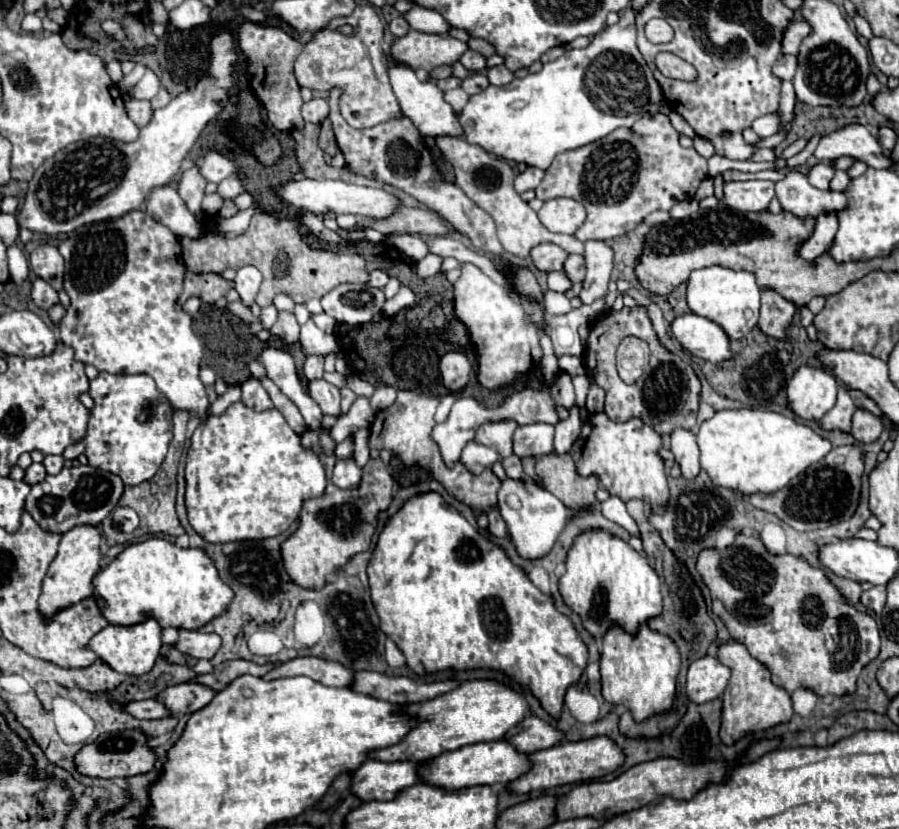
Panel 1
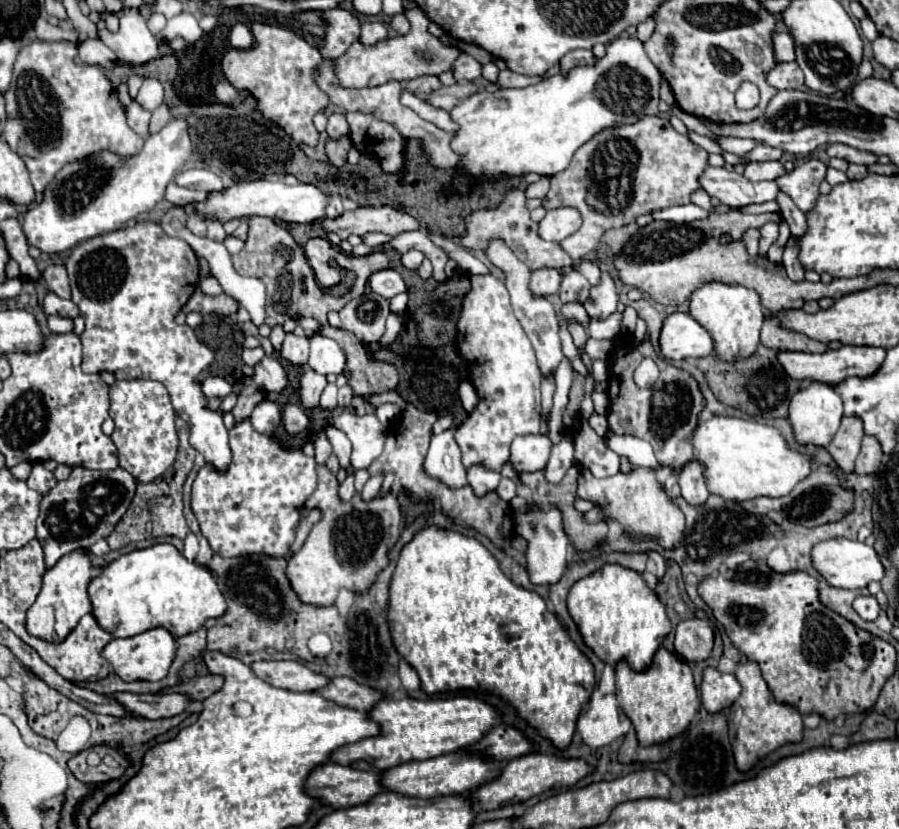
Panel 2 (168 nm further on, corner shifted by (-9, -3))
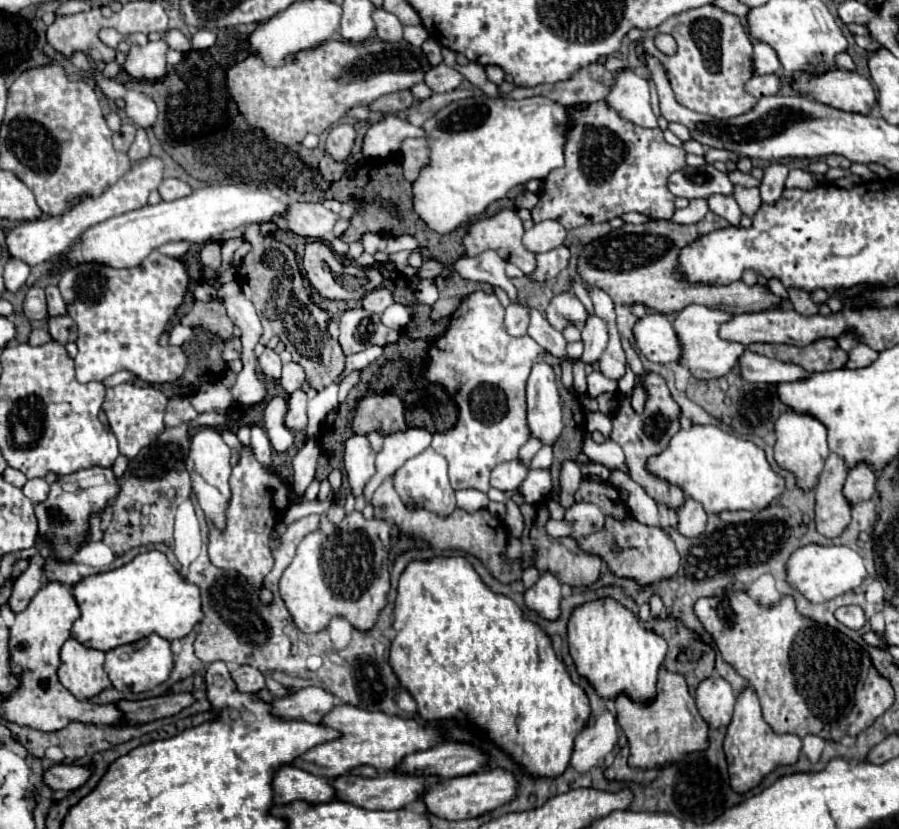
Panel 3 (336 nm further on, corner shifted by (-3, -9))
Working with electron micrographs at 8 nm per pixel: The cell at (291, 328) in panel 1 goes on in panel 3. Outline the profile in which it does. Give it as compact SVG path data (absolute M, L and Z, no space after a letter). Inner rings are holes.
M286 363L284 367L282 367L282 377L280 377L280 385L288 391L288 393L292 393L292 391L296 391L298 387L302 387L302 383L304 383L304 379L306 379L306 375L304 375L304 369L300 367L300 363Z

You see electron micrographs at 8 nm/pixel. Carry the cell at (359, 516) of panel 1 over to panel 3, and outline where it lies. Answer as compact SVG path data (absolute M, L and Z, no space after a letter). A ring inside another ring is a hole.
M356 511L338 525L332 525L322 515L320 529L302 539L292 563L282 573L280 597L304 633L328 627L334 615L346 617L360 631L368 631L374 625L390 589L388 551L378 537L378 527L380 521L376 517L364 519Z

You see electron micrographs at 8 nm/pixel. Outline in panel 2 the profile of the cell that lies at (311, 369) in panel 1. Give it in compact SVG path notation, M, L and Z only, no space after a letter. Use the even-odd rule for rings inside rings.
M310 367L304 369L300 377L300 401L306 409L318 407L318 399L322 395L322 389L326 387L326 377L314 373Z

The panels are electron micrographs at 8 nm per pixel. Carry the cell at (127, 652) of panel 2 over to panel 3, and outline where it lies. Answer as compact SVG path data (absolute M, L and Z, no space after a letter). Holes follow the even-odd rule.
M148 635L142 641L110 649L106 653L104 671L108 673L112 685L118 691L138 691L140 693L140 691L154 689L156 685L164 683L170 677L172 663L174 663L172 659L174 659L174 653L170 651L170 643L160 635Z

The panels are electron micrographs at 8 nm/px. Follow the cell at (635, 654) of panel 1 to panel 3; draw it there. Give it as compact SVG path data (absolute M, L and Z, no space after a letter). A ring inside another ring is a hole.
M664 667L658 671L658 693L650 703L632 701L626 693L616 697L616 719L630 745L630 767L650 769L666 765L680 761L686 753L702 751L708 747L708 725L700 717L684 677Z

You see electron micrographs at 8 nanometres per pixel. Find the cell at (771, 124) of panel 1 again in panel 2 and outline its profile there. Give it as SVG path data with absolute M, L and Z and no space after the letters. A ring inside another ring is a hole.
M716 137L714 139L724 151L734 153L734 155L746 155L750 149L754 149L758 143L756 141L746 141L746 139L736 139L736 137Z

